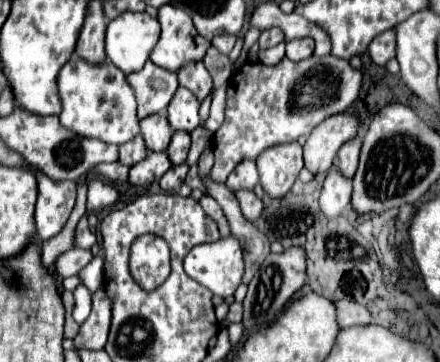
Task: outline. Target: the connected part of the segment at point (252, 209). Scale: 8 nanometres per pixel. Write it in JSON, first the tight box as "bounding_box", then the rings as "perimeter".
{"bounding_box":[235,190,263,222],"perimeter":[[[241,190],[235,194],[239,204],[241,204],[241,212],[249,222],[255,222],[257,218],[261,218],[263,214],[263,200],[259,200],[251,190]]]}

